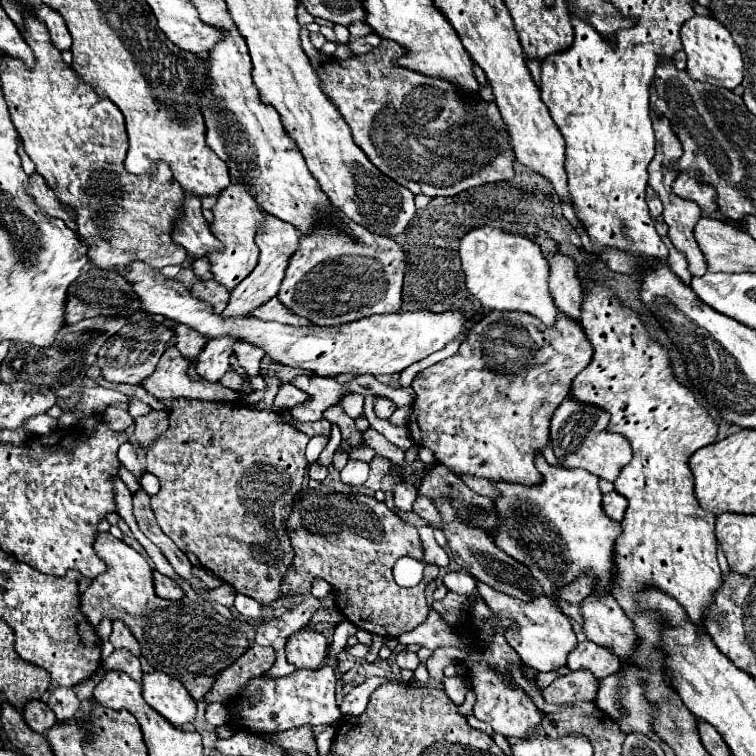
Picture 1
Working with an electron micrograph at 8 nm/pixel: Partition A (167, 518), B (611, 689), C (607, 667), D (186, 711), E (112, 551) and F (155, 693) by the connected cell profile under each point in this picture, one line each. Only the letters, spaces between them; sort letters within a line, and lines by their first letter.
A
B
C
D F
E

